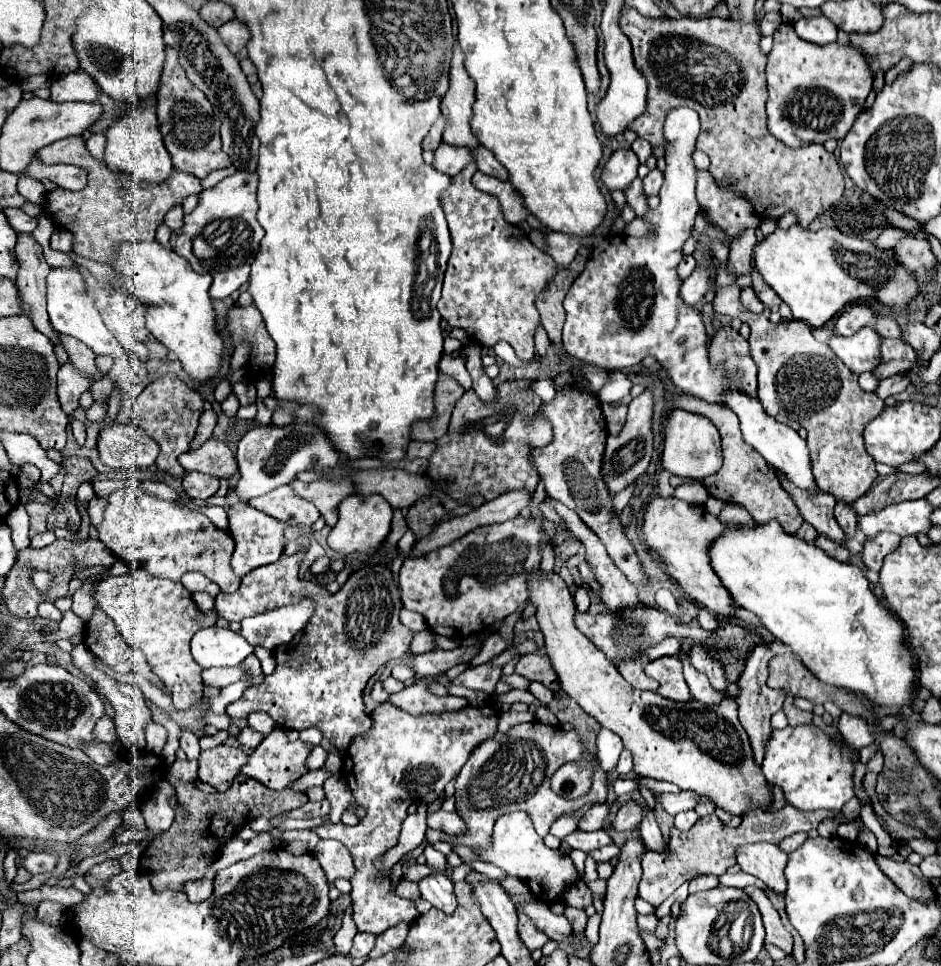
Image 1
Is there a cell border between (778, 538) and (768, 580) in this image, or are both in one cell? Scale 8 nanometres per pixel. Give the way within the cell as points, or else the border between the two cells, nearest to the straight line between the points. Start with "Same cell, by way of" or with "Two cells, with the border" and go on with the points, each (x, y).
Same cell, by way of (780, 559)

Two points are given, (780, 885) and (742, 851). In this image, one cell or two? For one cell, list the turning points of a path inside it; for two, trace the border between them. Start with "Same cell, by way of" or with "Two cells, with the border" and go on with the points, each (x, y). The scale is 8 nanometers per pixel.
Same cell, by way of (751, 855), (747, 850)

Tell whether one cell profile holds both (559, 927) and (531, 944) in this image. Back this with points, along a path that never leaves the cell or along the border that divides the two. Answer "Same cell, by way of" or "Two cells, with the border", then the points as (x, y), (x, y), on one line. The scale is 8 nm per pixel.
Two cells, with the border (518, 914), (528, 916), (529, 920), (537, 927), (537, 930), (546, 934), (547, 939)

